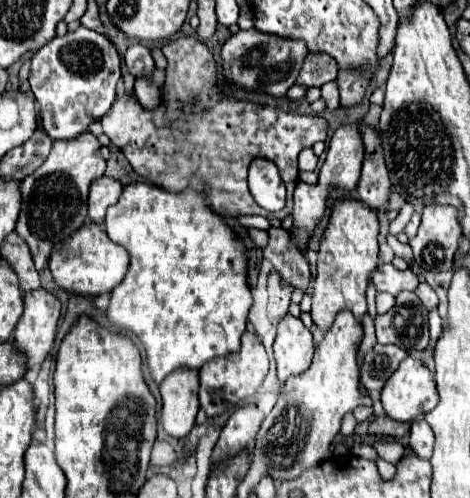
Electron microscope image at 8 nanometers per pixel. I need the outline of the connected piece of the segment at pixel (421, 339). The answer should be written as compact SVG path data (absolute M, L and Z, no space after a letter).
M400 292L390 312L374 318L376 338L380 344L394 344L406 352L428 346L428 312L414 292Z

